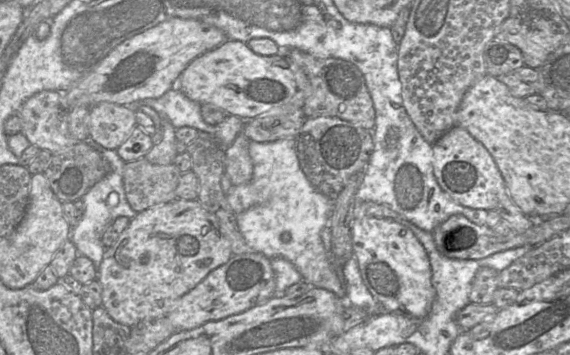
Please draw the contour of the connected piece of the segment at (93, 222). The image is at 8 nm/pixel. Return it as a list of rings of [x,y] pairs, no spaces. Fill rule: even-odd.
[[[91,142],[91,146],[107,160],[110,165],[110,171],[81,198],[84,202],[85,211],[77,225],[72,228],[70,239],[76,246],[78,254],[86,256],[94,263],[97,268],[98,276],[98,268],[106,250],[106,247],[102,243],[102,228],[107,222],[113,222],[120,216],[132,219],[136,216],[137,212],[130,207],[125,195],[123,185],[123,170],[125,162],[118,156],[116,150],[103,148],[93,142]],[[111,193],[116,193],[118,196],[118,203],[115,206],[107,205],[107,198]]]

